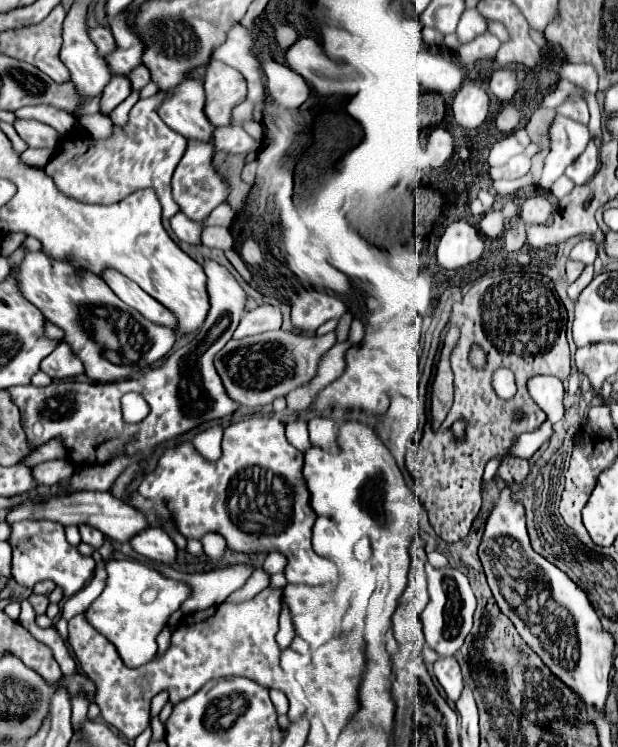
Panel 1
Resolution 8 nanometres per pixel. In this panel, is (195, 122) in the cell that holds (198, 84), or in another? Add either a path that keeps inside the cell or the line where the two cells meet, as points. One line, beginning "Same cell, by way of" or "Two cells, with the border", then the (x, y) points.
Same cell, by way of (198, 103)

